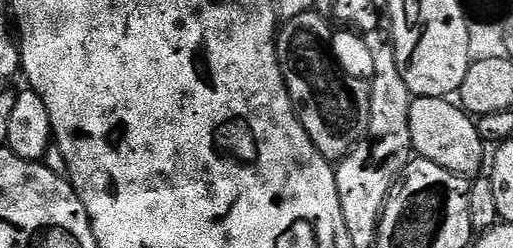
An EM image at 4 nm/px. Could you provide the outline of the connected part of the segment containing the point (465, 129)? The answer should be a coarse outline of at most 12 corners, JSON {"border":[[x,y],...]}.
{"border":[[414,98],[411,149],[470,180],[486,144],[449,99]]}

